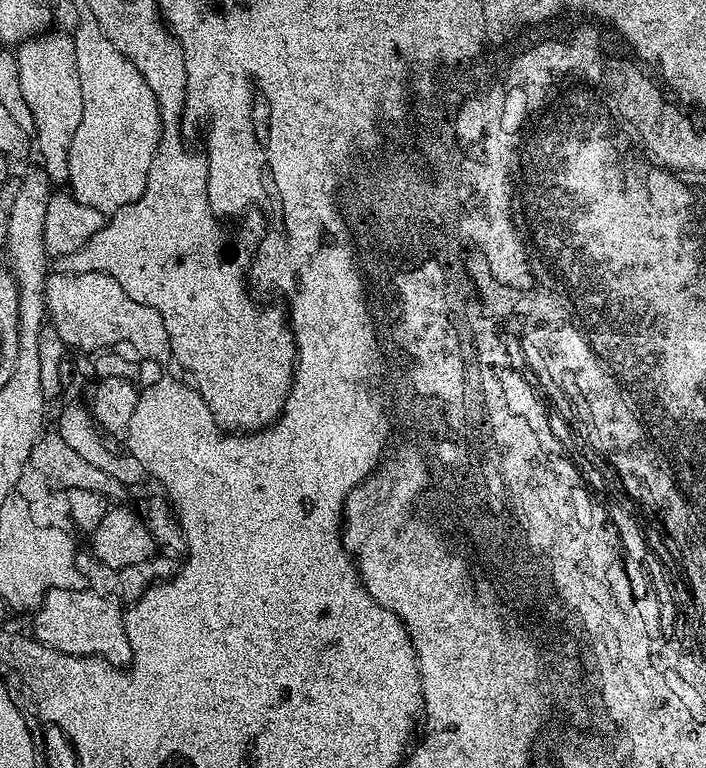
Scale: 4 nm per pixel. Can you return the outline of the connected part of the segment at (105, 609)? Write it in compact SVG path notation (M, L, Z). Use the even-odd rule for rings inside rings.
M51 588L33 616L36 617L32 620L31 635L62 654L97 656L101 662L113 664L116 668L132 663L130 638L120 630L116 608L112 608L112 604L104 604L104 600L96 600L89 590Z

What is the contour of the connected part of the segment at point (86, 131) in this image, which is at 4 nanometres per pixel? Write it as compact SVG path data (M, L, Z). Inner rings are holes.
M85 8L80 16L80 36L75 36L78 57L78 82L83 87L83 119L78 123L78 128L69 147L68 156L68 186L71 195L80 203L90 205L96 200L92 192L92 185L101 188L110 188L117 191L117 205L123 205L136 201L145 190L145 182L150 170L150 162L157 150L160 141L161 116L158 110L158 102L146 86L146 78L138 74L134 62L127 60L114 45L106 38L106 34L98 26L92 24L92 16L88 16Z

